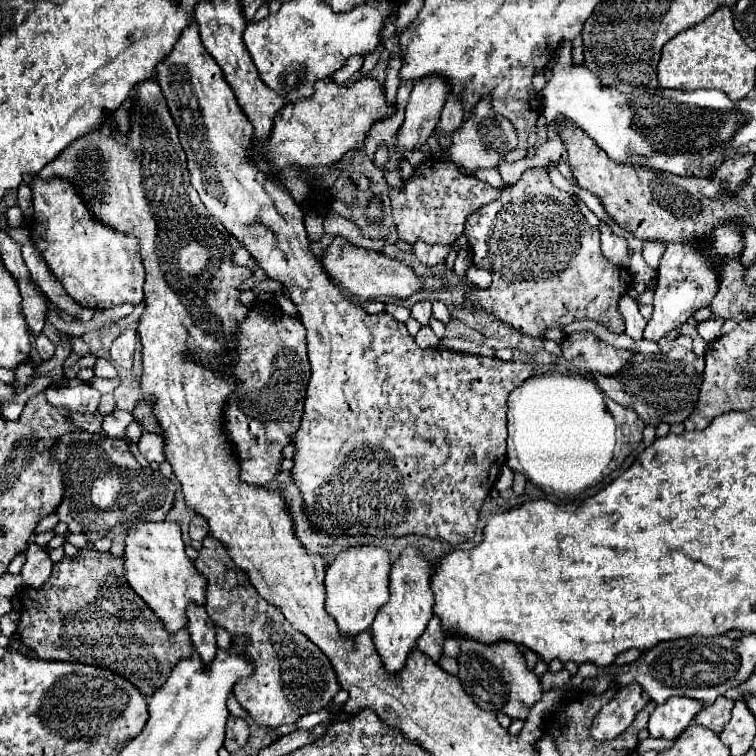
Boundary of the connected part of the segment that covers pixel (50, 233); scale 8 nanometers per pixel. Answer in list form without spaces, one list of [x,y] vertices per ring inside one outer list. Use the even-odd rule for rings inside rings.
[[[33,176],[33,220],[29,224],[31,242],[41,252],[49,272],[61,282],[65,292],[83,308],[105,310],[119,304],[137,306],[143,300],[145,272],[139,256],[139,242],[105,226],[87,206],[73,180],[43,180]]]

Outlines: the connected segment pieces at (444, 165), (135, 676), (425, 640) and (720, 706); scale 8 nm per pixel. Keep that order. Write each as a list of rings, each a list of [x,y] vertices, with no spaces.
[[[425,160],[415,168],[413,176],[403,182],[401,188],[389,190],[399,240],[407,244],[421,240],[427,244],[451,246],[463,234],[467,216],[489,204],[495,196],[501,194],[501,190],[503,188],[493,188],[475,176],[459,172],[453,162]]]
[[[87,544],[85,548],[81,548],[79,554],[73,556],[73,558],[65,556],[61,562],[55,562],[51,578],[41,588],[25,588],[23,590],[21,606],[23,606],[23,610],[21,610],[21,620],[19,620],[19,628],[17,628],[17,638],[21,640],[23,646],[31,648],[37,654],[37,658],[47,660],[47,662],[55,662],[55,660],[59,660],[59,662],[79,662],[79,664],[91,664],[91,666],[99,666],[99,668],[105,668],[105,670],[111,670],[111,672],[127,678],[135,688],[141,690],[143,696],[153,696],[155,690],[159,690],[167,682],[167,678],[169,678],[171,670],[175,668],[175,664],[185,660],[185,658],[189,658],[193,654],[193,644],[191,644],[189,632],[187,630],[181,630],[177,634],[165,632],[161,628],[161,624],[157,624],[157,618],[153,616],[153,612],[149,612],[149,608],[145,608],[145,602],[129,588],[129,584],[125,580],[125,574],[123,574],[123,556],[113,556],[109,552],[97,552],[93,544]]]
[[[433,616],[431,622],[427,624],[427,630],[417,640],[417,650],[425,652],[425,656],[429,656],[433,662],[439,662],[439,658],[443,656],[443,642],[445,642],[445,632],[441,628],[441,620]]]
[[[721,696],[711,706],[703,706],[703,710],[695,716],[695,722],[701,724],[701,726],[705,726],[705,728],[709,728],[709,730],[713,730],[715,734],[721,734],[721,730],[729,722],[733,704],[735,704],[733,700]]]

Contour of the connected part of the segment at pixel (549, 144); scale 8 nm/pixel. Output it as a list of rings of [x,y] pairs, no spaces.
[[[559,138],[543,142],[537,148],[537,154],[525,166],[543,166],[543,162],[549,162],[549,160],[563,160],[565,162],[565,146]]]

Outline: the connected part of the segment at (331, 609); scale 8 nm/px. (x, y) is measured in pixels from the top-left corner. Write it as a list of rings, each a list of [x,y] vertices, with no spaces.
[[[361,546],[361,548],[345,550],[345,552],[341,552],[341,556],[337,556],[337,562],[333,562],[327,568],[327,576],[325,576],[325,590],[327,590],[325,608],[335,618],[341,636],[353,638],[353,636],[357,636],[357,634],[371,628],[379,608],[389,600],[389,570],[391,570],[389,554],[379,546]]]

